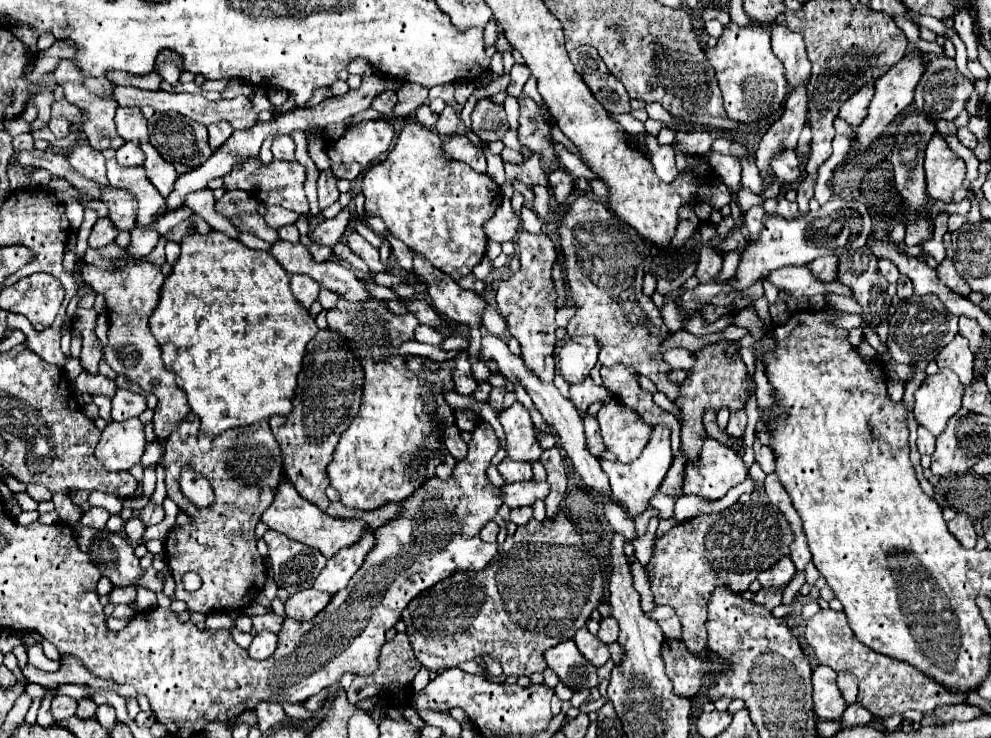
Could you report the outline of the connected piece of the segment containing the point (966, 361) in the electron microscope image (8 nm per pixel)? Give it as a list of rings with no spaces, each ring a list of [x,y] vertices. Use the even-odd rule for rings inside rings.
[[[960,334],[942,348],[942,352],[936,356],[936,364],[956,372],[964,386],[968,386],[974,378],[974,354],[968,348],[968,340]]]

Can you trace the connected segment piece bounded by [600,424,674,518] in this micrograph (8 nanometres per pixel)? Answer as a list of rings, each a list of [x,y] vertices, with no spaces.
[[[656,424],[654,432],[650,436],[650,444],[646,444],[646,448],[638,456],[638,460],[634,460],[630,464],[618,464],[618,462],[610,462],[610,460],[600,460],[600,466],[608,474],[610,486],[612,486],[612,494],[622,502],[624,512],[630,518],[636,518],[640,512],[644,512],[648,508],[648,500],[660,488],[666,472],[672,466],[672,460],[674,460],[674,456],[672,456],[672,448],[670,448],[670,428],[664,426],[664,424]]]

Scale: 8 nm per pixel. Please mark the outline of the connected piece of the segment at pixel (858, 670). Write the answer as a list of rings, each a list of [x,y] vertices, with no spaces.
[[[820,608],[806,624],[806,640],[814,648],[820,664],[830,666],[836,672],[850,670],[856,674],[860,682],[858,702],[872,712],[872,716],[888,718],[894,714],[904,714],[906,710],[920,710],[924,714],[932,712],[942,704],[960,704],[966,696],[954,696],[954,692],[946,692],[942,684],[934,684],[928,676],[922,676],[914,666],[894,660],[890,656],[882,656],[872,648],[866,648],[848,626],[848,618],[844,612],[836,612],[832,608]]]

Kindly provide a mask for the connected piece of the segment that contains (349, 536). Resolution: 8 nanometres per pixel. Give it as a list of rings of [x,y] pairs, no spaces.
[[[282,480],[282,484],[278,486],[278,492],[276,492],[274,502],[262,514],[262,522],[268,524],[268,528],[272,528],[272,530],[276,530],[276,532],[280,532],[284,536],[288,536],[290,540],[296,540],[296,542],[302,542],[302,544],[306,544],[310,548],[320,550],[326,558],[334,556],[344,546],[356,544],[360,540],[362,532],[368,530],[368,526],[362,524],[362,520],[330,518],[326,512],[322,512],[314,504],[306,502],[288,480]]]

